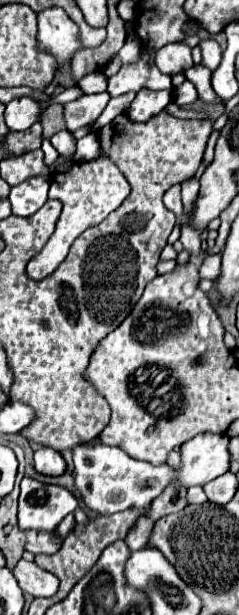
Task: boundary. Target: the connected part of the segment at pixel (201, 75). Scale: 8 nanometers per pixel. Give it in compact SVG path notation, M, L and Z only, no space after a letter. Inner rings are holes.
M193 65L191 69L185 71L185 77L187 81L191 81L197 91L199 91L199 97L205 101L205 103L223 103L221 97L213 91L211 87L211 71L205 67L205 65Z

